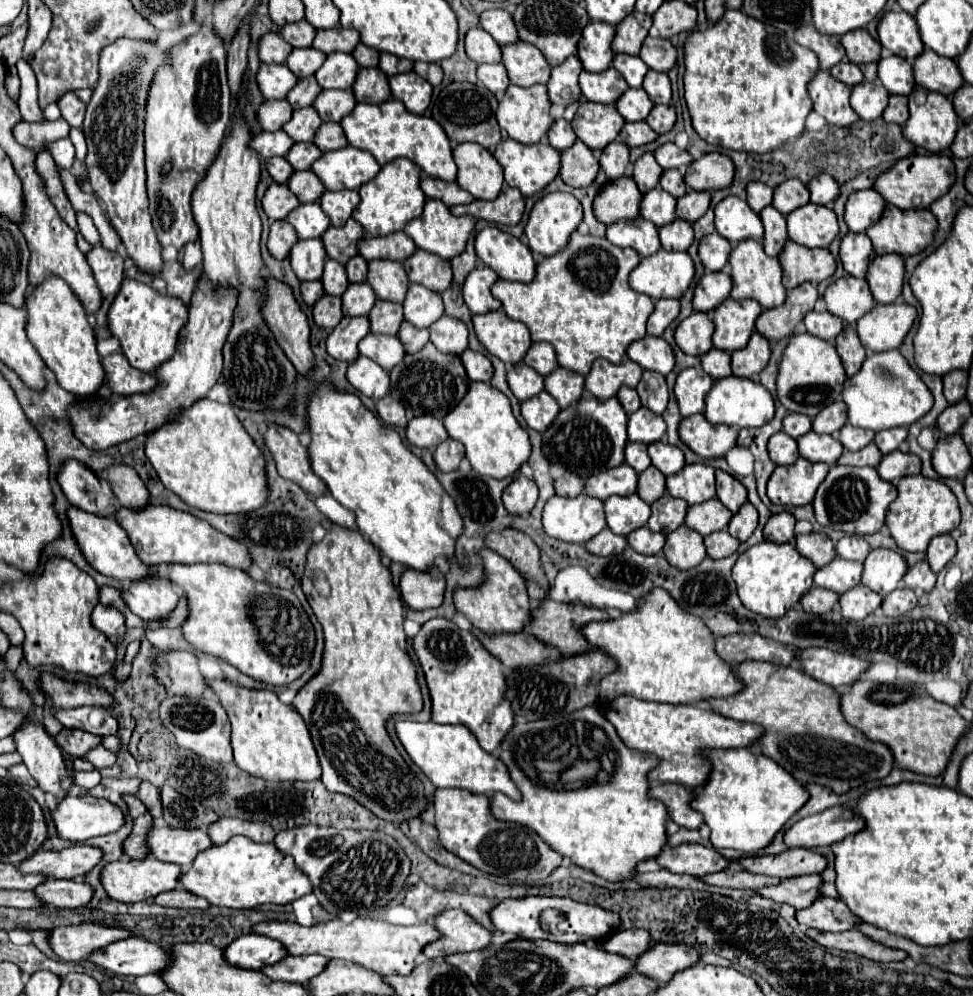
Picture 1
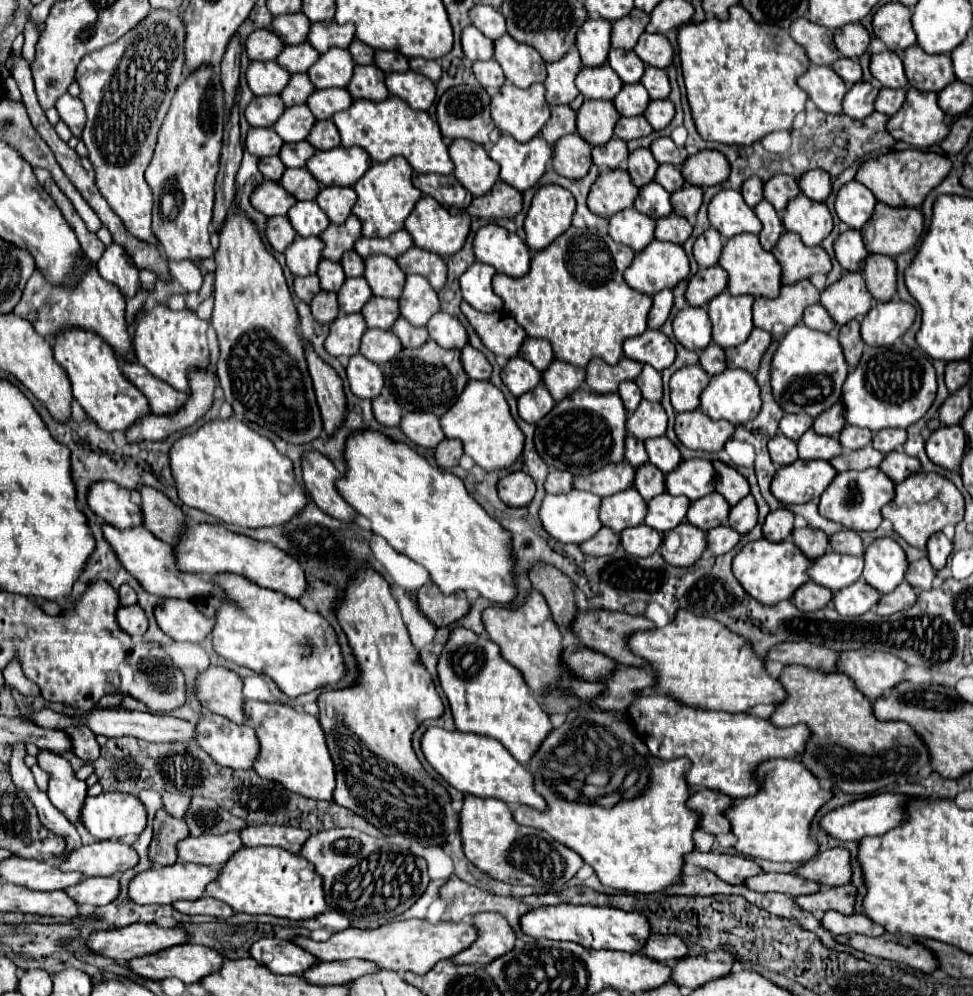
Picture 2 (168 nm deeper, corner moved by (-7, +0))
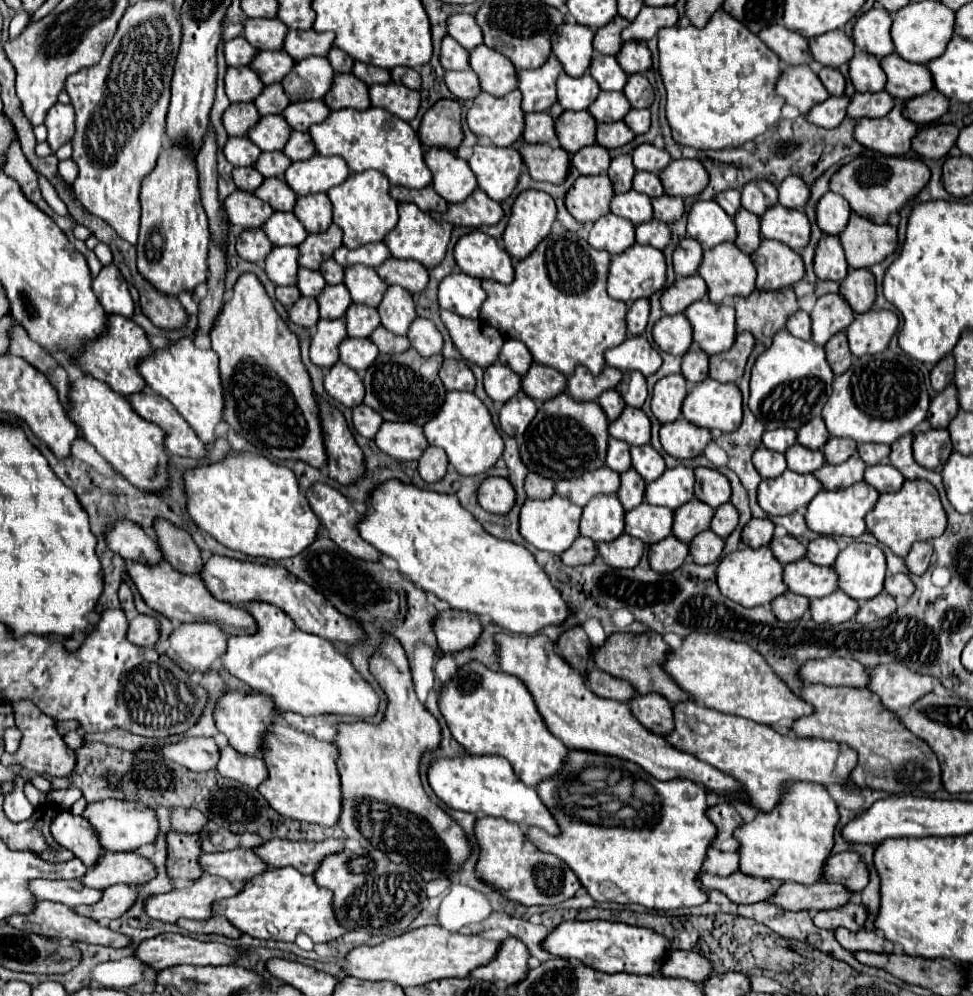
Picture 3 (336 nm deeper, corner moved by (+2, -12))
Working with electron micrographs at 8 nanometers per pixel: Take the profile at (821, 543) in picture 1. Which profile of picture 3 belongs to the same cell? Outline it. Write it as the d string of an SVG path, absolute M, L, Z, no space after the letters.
M785 535L785 537L781 537L781 539L773 539L771 543L769 543L769 549L773 551L773 555L775 555L775 559L779 561L779 563L791 563L791 561L799 561L799 559L803 559L805 555L803 555L803 547L805 545L801 545L795 537L791 537L791 535Z

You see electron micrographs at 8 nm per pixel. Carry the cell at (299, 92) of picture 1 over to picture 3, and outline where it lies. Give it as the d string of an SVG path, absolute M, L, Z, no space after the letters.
M279 83L265 85L263 91L255 97L255 107L259 115L269 115L269 113L281 113L283 107L287 107L287 95L283 95L283 87Z

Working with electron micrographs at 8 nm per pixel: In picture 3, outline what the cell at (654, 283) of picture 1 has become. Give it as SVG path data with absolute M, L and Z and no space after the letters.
M633 243L627 251L623 251L621 255L615 255L611 259L611 267L607 273L607 293L609 293L609 297L625 301L625 303L631 303L631 299L651 297L655 291L663 289L665 269L667 269L665 257L659 249Z

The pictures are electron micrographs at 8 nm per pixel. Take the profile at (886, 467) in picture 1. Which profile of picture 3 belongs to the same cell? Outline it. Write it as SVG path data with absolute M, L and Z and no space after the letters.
M871 465L865 469L865 483L879 493L895 493L903 485L903 475L893 465Z

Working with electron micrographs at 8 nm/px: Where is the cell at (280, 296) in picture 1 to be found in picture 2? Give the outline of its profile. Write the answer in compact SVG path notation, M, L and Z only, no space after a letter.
M304 341L304 353L306 353L310 377L314 381L314 391L316 391L318 407L322 413L324 431L332 435L336 425L342 423L344 411L346 411L346 397L344 397L342 381L336 375L336 371L316 355L314 347L308 341Z

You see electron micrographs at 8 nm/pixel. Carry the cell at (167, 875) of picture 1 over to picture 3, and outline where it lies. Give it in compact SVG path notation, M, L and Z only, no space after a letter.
M203 875L199 883L185 889L175 889L167 895L155 895L147 901L145 911L151 919L163 923L177 923L177 919L209 919L213 917L213 903L219 899L235 897L241 889L233 887L223 877Z

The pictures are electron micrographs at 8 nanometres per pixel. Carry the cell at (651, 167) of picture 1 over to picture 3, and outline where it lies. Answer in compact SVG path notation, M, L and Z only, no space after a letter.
M619 155L619 157L611 159L609 179L613 183L615 193L629 191L633 175L635 175L635 167L633 167L633 161L631 161L631 155Z

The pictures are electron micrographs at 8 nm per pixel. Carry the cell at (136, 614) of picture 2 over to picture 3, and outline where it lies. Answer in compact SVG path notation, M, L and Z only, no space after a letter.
M137 615L129 621L129 641L141 647L155 647L159 641L159 623L155 617L149 615Z

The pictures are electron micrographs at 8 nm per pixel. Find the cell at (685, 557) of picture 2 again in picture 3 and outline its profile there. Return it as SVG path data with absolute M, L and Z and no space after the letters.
M669 535L669 537L661 539L659 543L651 545L649 565L659 573L675 571L685 561L687 555L689 555L689 547L685 543L681 543L675 535Z

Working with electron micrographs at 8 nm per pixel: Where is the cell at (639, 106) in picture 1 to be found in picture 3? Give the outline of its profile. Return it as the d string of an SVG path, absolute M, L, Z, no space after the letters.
M601 91L595 99L595 103L589 105L589 113L595 117L597 123L609 123L609 121L621 121L623 115L631 105L627 103L627 97L619 91Z

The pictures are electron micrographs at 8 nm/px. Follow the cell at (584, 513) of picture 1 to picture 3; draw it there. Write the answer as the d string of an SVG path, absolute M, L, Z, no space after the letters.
M557 493L541 501L525 499L519 513L519 533L533 547L559 555L567 551L575 541L575 537L579 535L579 515L581 515L581 507L571 503L567 497L559 497Z

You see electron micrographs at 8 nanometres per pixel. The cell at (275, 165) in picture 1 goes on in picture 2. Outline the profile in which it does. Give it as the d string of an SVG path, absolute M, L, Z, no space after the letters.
M268 157L268 159L260 159L258 169L262 171L264 179L272 179L272 181L280 181L280 177L286 171L286 165L278 159L278 157Z

